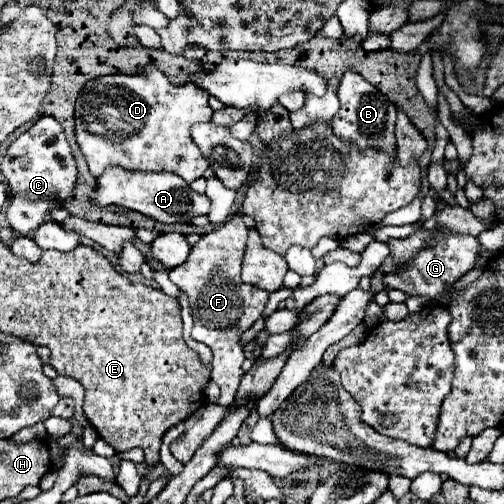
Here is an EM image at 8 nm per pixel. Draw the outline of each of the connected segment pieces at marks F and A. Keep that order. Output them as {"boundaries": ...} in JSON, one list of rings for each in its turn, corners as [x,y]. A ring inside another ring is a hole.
{"boundaries":[[[[232,216],[220,228],[204,234],[190,252],[186,264],[170,270],[170,280],[188,294],[190,310],[194,318],[192,338],[196,342],[206,344],[212,350],[212,380],[220,386],[220,398],[216,404],[228,406],[236,398],[236,390],[240,386],[240,378],[244,374],[244,348],[240,336],[248,330],[264,310],[268,300],[268,292],[244,284],[240,278],[240,264],[242,254],[246,248],[246,234],[248,228],[244,226],[240,216]]],[[[120,166],[106,168],[96,178],[96,190],[92,194],[92,202],[96,206],[124,206],[128,210],[140,212],[152,220],[164,222],[164,224],[176,224],[176,222],[190,222],[194,216],[208,214],[210,200],[204,194],[194,192],[180,176],[170,172],[132,172]]]]}

